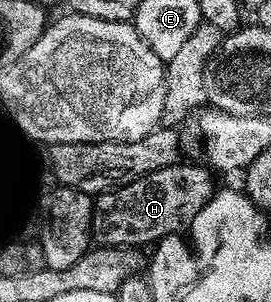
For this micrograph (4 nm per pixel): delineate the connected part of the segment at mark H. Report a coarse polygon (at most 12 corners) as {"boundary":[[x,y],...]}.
{"boundary":[[179,162],[121,187],[107,243],[183,233],[216,190]]}

